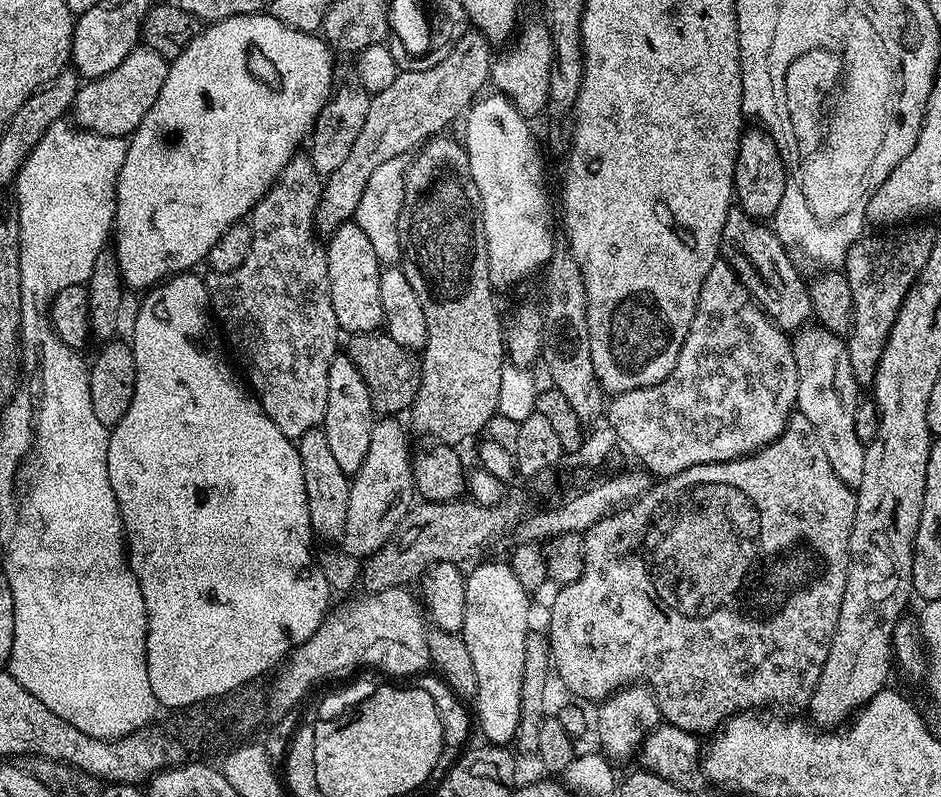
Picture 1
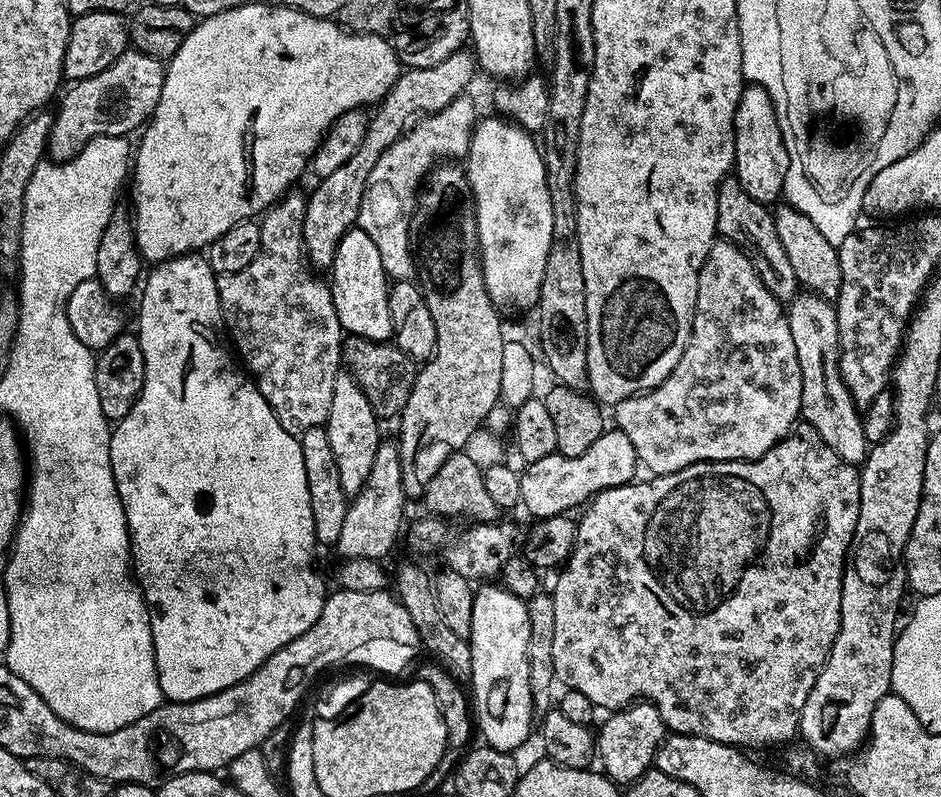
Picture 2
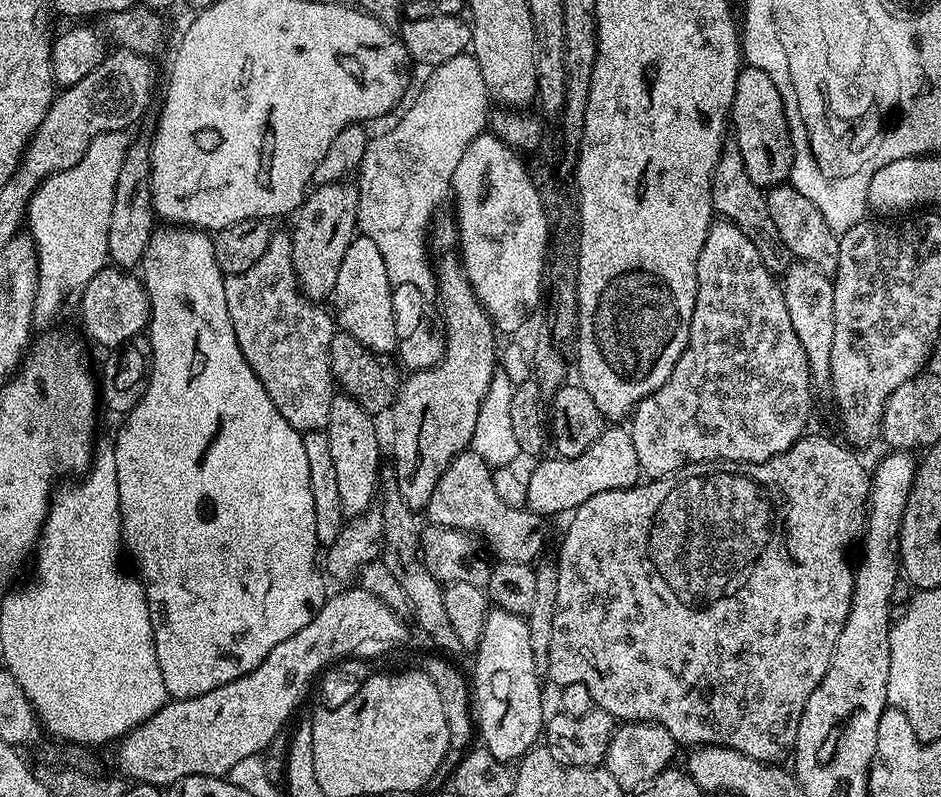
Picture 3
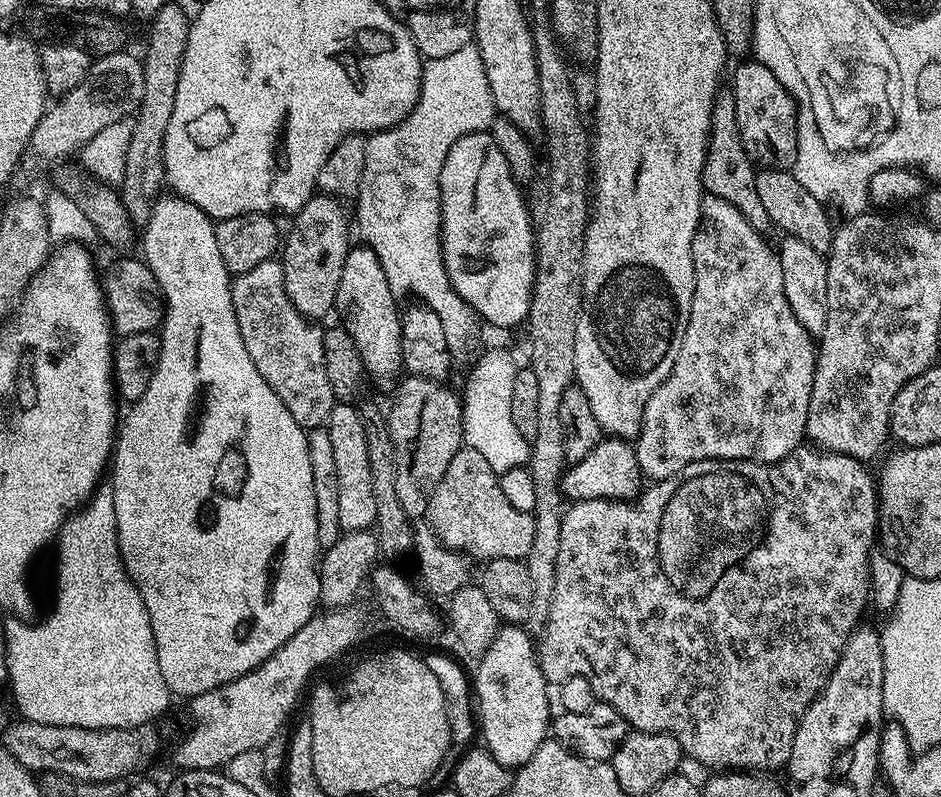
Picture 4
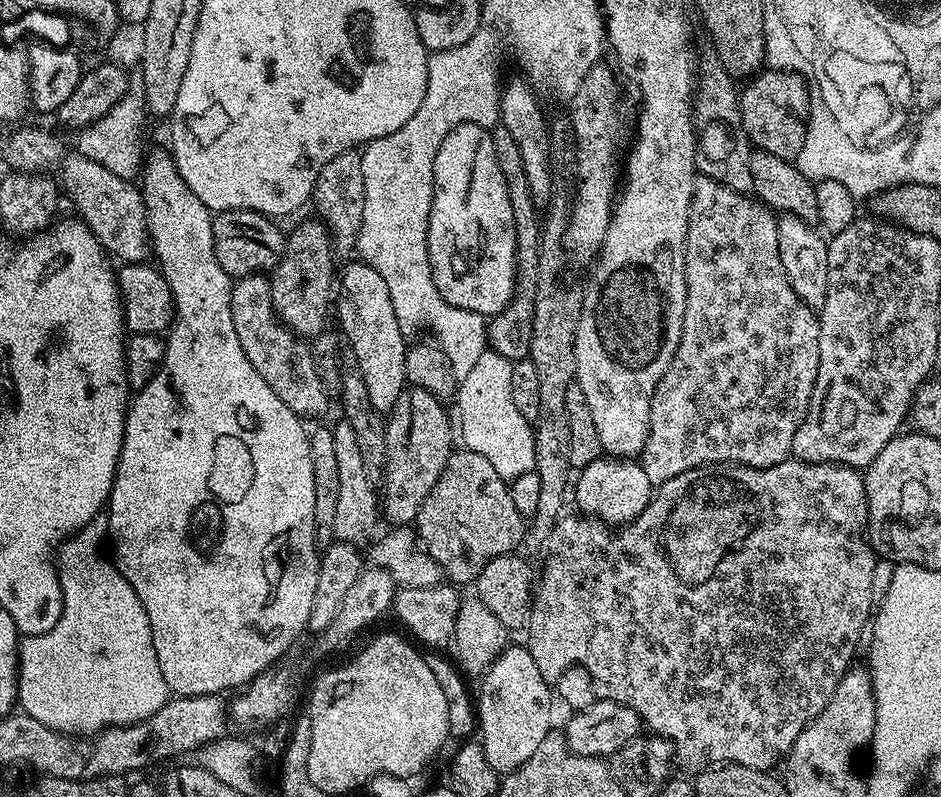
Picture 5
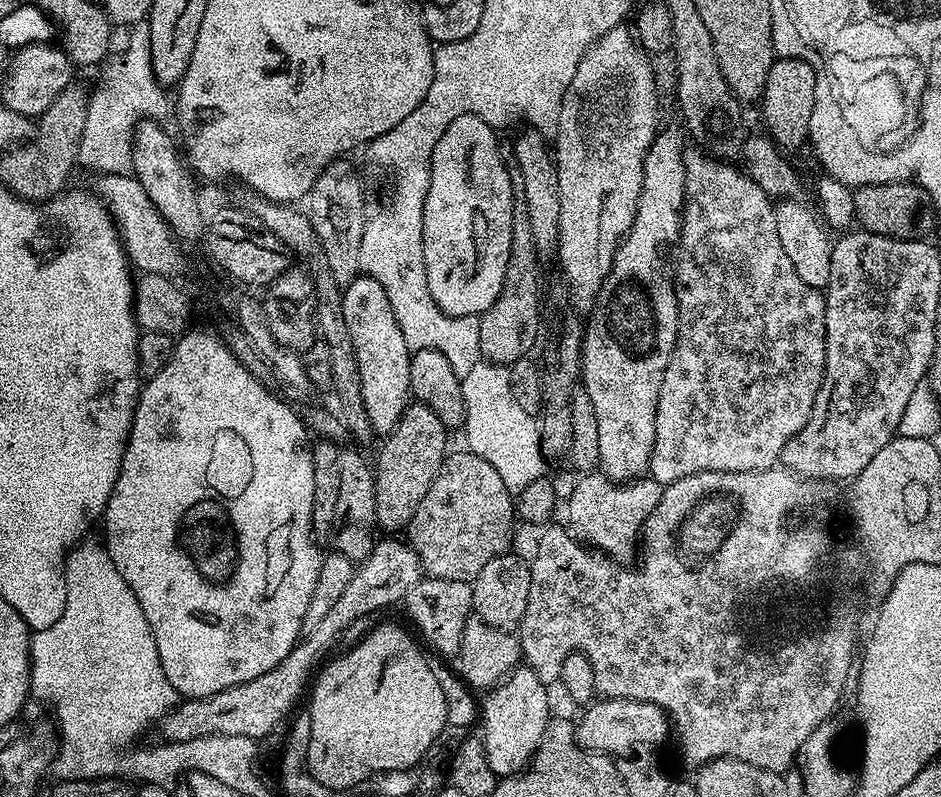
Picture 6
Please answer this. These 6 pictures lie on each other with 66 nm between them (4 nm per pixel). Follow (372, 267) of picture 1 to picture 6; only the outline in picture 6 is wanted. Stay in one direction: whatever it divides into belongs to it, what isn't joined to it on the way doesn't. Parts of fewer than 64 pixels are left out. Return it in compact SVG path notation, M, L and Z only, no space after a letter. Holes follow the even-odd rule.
M359 275L343 289L340 305L346 314L346 326L350 329L350 339L354 342L356 369L362 382L362 402L370 417L372 431L387 434L395 430L410 403L410 362L412 353L398 330L398 318L386 298L386 290L374 282L374 278Z

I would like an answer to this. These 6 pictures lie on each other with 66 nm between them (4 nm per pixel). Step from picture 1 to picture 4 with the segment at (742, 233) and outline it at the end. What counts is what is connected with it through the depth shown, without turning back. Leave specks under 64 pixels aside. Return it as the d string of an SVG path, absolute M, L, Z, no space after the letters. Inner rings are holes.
M721 90L716 94L712 111L708 152L704 163L704 190L709 196L717 196L730 202L730 206L734 206L734 210L738 210L742 218L750 222L750 226L754 226L759 232L767 233L773 227L773 222L758 198L757 171L757 165L752 163L742 146L742 134L738 130L738 118L731 91Z

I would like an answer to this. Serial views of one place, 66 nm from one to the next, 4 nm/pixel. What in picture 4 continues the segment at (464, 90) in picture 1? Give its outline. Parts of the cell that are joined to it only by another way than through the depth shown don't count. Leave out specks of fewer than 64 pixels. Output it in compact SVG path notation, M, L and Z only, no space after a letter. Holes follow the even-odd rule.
M313 194L291 217L292 229L282 240L286 298L290 298L298 314L313 322L323 321L323 316L335 309L342 266L346 266L346 254L350 247L350 216L344 213L340 204L343 203L335 196Z

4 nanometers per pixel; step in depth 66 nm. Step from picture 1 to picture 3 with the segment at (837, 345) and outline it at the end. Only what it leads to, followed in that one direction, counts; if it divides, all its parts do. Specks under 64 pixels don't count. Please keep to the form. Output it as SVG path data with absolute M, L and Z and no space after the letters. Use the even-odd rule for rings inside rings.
M792 262L782 273L782 287L786 314L790 314L790 326L794 326L794 334L798 334L798 342L802 342L802 350L806 352L813 385L827 385L830 381L830 349L834 343L832 281L827 273L818 270L813 264Z

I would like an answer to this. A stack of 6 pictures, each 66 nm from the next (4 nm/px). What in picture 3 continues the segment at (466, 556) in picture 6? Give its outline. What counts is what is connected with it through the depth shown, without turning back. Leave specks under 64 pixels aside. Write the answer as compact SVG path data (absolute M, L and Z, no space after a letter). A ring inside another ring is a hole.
M475 450L460 452L452 459L450 466L446 466L442 478L438 478L438 486L434 486L434 494L430 494L426 515L433 525L456 528L480 537L490 552L492 547L491 555L496 555L497 561L532 564L537 559L534 550L538 550L540 536L550 536L550 528L544 525L540 517L543 515L539 511L506 506L506 502L494 494L492 468Z

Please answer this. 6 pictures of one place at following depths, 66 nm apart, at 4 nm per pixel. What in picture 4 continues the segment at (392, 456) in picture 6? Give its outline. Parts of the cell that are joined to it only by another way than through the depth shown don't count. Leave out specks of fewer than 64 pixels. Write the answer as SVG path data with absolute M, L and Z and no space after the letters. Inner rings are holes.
M405 375L395 389L397 392L392 400L392 409L386 412L388 433L394 442L396 459L394 490L398 492L399 505L409 518L420 518L427 513L434 486L442 482L442 474L446 474L446 466L450 466L450 458L454 458L456 451L462 447L464 405L457 389L455 392L448 386L438 380Z

